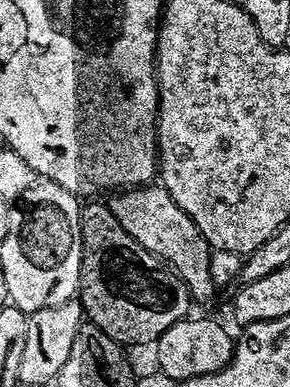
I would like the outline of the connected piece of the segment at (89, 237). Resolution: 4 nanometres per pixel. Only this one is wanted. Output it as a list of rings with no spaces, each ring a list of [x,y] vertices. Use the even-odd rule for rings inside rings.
[[[89,200],[82,205],[81,208],[81,289],[79,291],[79,301],[84,317],[88,319],[92,325],[97,326],[107,336],[111,336],[111,340],[120,342],[122,347],[129,346],[145,346],[156,343],[159,336],[163,336],[163,332],[167,332],[167,328],[171,328],[171,324],[180,322],[182,318],[190,313],[191,299],[189,290],[185,287],[185,281],[178,276],[168,265],[162,263],[160,258],[156,258],[151,252],[147,252],[147,248],[143,248],[143,244],[139,244],[131,236],[127,236],[127,232],[123,232],[123,224],[119,224],[119,220],[115,220],[115,216],[109,211],[108,205],[97,203],[97,200]]]

